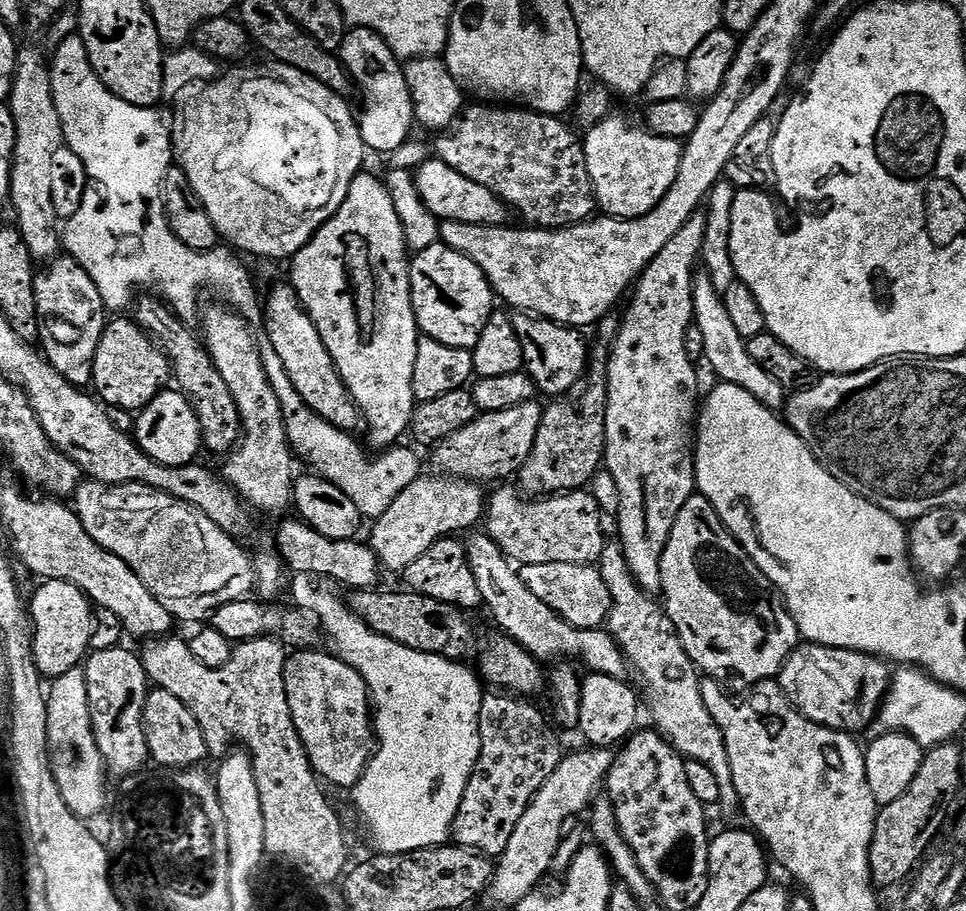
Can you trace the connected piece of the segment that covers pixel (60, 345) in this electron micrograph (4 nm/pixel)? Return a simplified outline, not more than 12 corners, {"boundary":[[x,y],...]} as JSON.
{"boundary":[[57,255],[36,278],[39,343],[84,390],[106,323],[94,278]]}

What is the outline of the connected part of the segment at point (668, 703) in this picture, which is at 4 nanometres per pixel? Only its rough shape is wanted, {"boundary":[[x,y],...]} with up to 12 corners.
{"boundary":[[619,543],[598,567],[607,631],[648,691],[655,731],[736,787],[701,673]]}

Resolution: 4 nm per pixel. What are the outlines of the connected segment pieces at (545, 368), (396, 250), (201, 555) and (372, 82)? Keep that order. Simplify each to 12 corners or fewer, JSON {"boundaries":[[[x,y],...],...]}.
{"boundaries":[[[522,311],[512,325],[537,393],[564,398],[585,379],[577,329]],[[380,176],[291,257],[376,450],[409,431],[410,251]],[[91,478],[74,511],[173,621],[257,587],[202,510]],[[372,28],[338,53],[364,95],[360,137],[396,152],[416,124],[404,64]]]}

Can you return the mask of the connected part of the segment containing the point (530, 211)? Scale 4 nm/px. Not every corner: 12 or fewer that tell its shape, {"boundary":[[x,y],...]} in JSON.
{"boundary":[[476,102],[435,155],[537,228],[597,211],[558,116]]}

